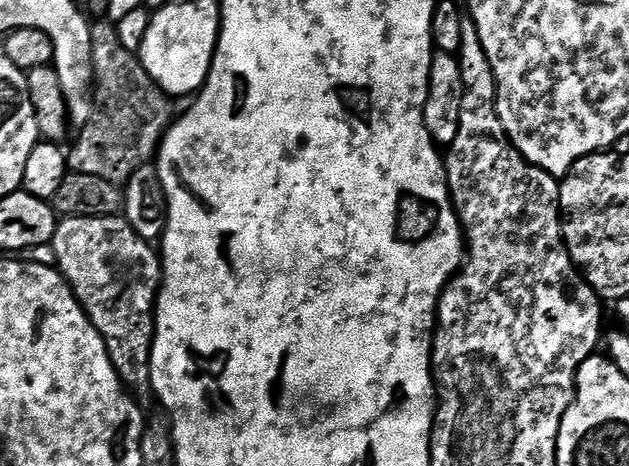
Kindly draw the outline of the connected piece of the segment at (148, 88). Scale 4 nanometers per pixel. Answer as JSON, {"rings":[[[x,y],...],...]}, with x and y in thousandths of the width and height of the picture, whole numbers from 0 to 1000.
{"rings":[[[172,45],[159,47],[146,60],[153,139],[146,249],[135,273],[126,275],[127,292],[114,324],[111,315],[107,326],[108,365],[196,397],[215,367],[246,343],[254,300],[277,262],[275,215],[232,157],[221,116],[194,97],[183,56]]]}

